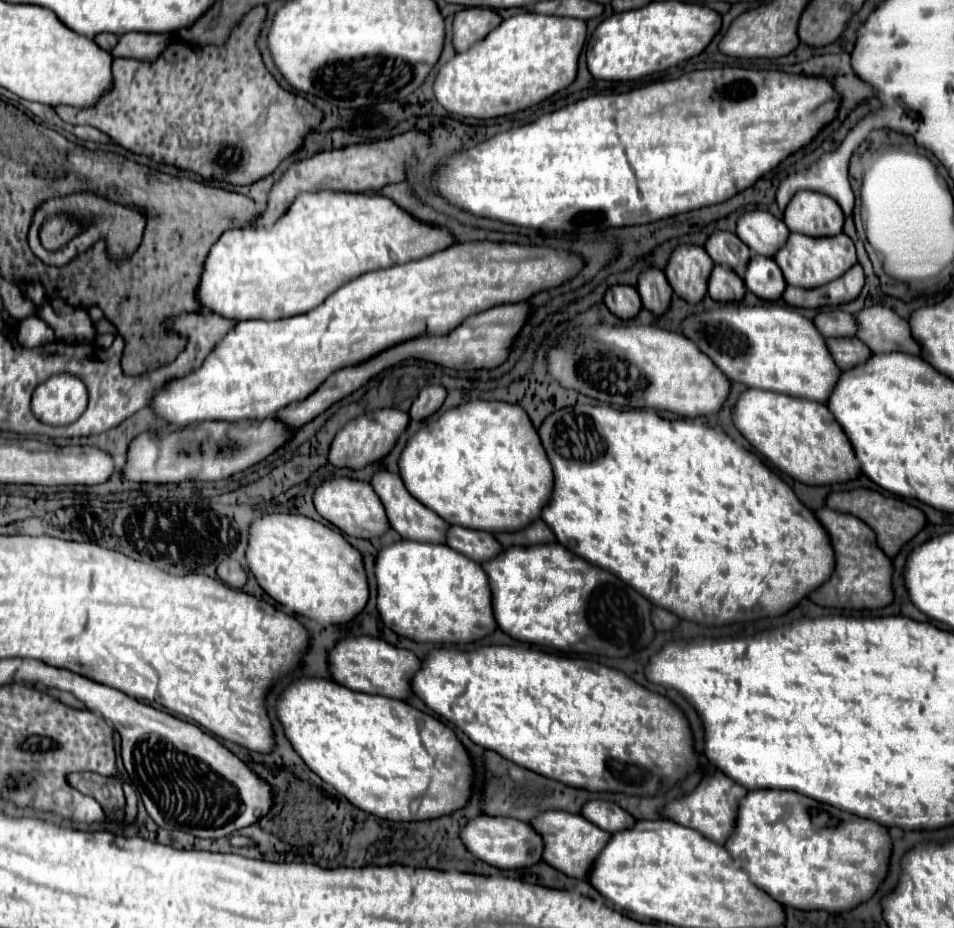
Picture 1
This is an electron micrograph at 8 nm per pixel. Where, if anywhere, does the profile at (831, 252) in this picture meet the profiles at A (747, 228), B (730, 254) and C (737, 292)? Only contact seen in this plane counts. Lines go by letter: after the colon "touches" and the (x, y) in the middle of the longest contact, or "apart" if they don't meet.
A: touches (781, 245)
B: apart
C: apart

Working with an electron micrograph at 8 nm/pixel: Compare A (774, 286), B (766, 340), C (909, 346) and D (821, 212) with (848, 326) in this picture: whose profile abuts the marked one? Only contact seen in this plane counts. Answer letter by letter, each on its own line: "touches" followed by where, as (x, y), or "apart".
A: apart
B: touches (817, 329)
C: touches (855, 324)
D: apart

